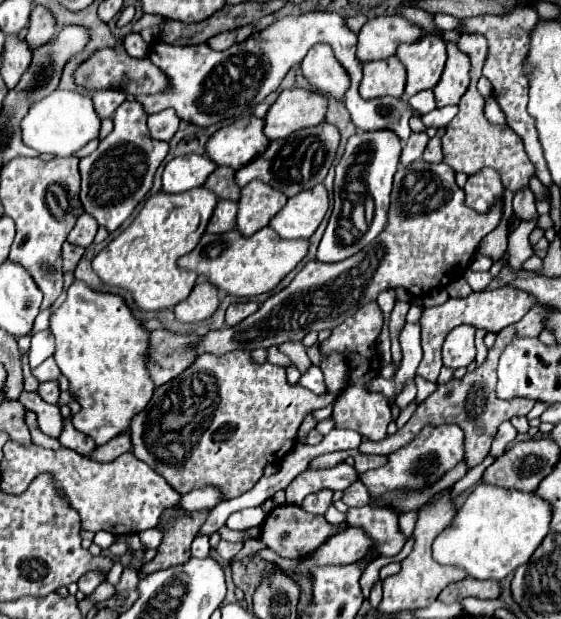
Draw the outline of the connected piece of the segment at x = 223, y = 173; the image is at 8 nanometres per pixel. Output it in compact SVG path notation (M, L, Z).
M216 167L216 171L210 173L210 177L206 179L204 187L210 189L218 199L238 201L240 197L240 187L234 183L234 169Z

